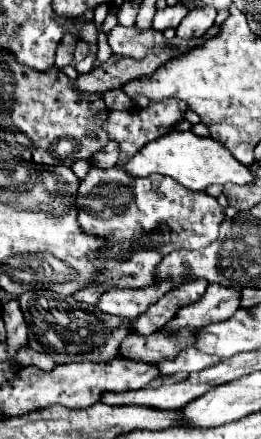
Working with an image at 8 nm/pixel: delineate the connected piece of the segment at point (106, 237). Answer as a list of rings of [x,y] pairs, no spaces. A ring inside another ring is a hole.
[[[121,166],[109,170],[91,168],[79,182],[77,190],[77,220],[79,226],[105,242],[103,252],[97,254],[95,264],[117,256],[117,250],[125,250],[125,264],[101,264],[103,280],[95,280],[83,286],[73,296],[87,304],[97,304],[97,298],[105,290],[137,290],[155,284],[155,266],[173,250],[199,250],[209,246],[219,236],[219,226],[225,220],[225,212],[217,198],[205,192],[185,190],[171,178],[151,174],[149,178],[129,178]]]

